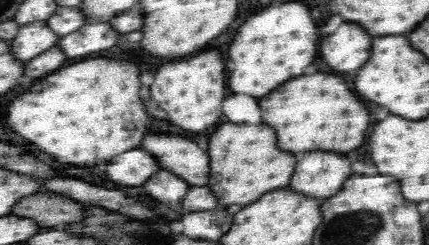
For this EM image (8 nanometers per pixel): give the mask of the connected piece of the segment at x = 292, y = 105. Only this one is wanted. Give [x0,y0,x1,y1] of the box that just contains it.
[258,73,372,153]

